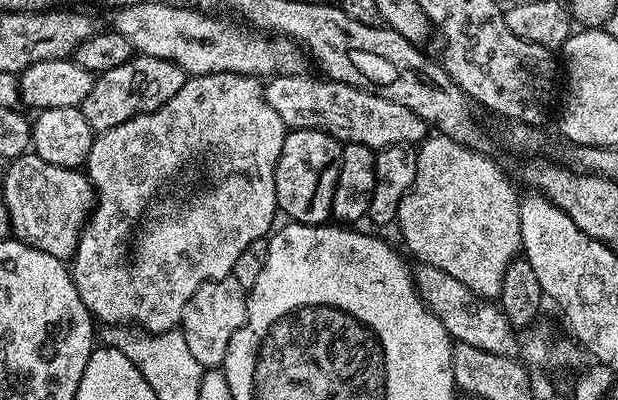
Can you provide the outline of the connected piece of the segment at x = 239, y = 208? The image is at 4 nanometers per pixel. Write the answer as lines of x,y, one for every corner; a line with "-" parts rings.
213,72
188,78
185,86
181,86
181,90
177,90
177,94
173,94
173,98
169,98
169,102
165,102
165,106
155,112
134,116
129,118
129,122
121,122
121,126
113,126
98,133
85,165
85,175
95,188
95,207
87,217
87,225
83,227
83,233
75,246
75,255
69,261
71,277
81,294
81,302
85,302
92,317
103,326
134,326
150,333
178,329
189,298
197,294
200,286
210,280
220,280
231,275
241,250
245,250
249,242
264,239
272,231
271,223
279,212
275,189
277,158
281,158
281,146
288,131
281,114
277,114
277,110
269,106
265,84
260,77
242,76
233,72

